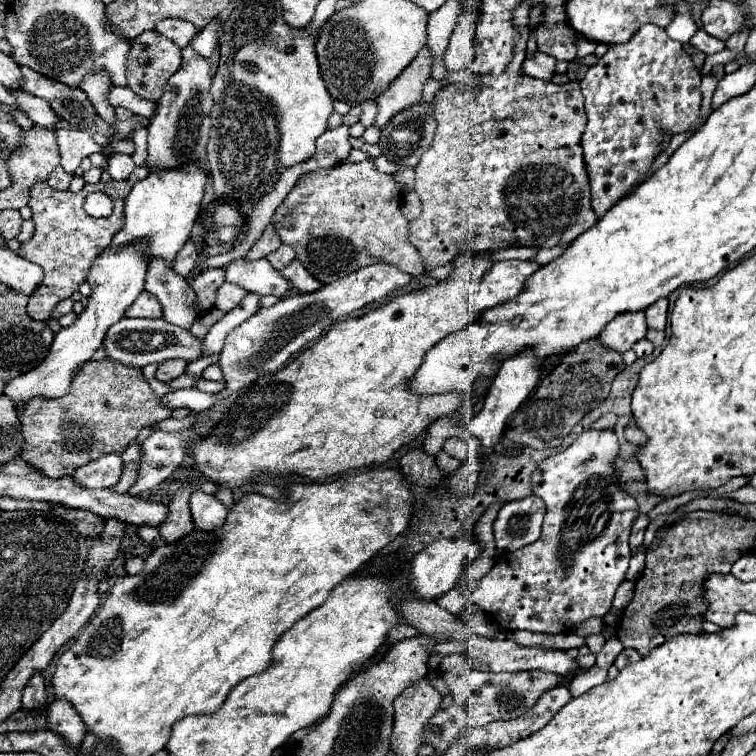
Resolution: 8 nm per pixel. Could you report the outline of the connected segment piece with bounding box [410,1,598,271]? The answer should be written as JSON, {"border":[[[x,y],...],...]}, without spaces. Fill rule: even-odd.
{"border":[[[522,1],[520,5],[516,5],[516,9],[512,13],[512,23],[518,27],[518,39],[514,43],[514,49],[516,49],[514,57],[502,75],[492,77],[490,83],[484,81],[476,89],[466,87],[462,83],[446,85],[434,95],[434,119],[438,123],[436,137],[434,137],[432,147],[422,155],[422,161],[414,171],[416,173],[414,191],[422,199],[422,215],[418,219],[410,221],[410,243],[420,251],[424,265],[426,265],[426,271],[450,263],[456,257],[456,253],[460,253],[460,251],[478,253],[478,251],[498,249],[498,247],[510,245],[512,241],[520,241],[520,245],[534,245],[534,247],[554,247],[560,243],[568,243],[568,241],[576,239],[578,235],[582,235],[586,229],[590,229],[598,221],[598,217],[596,217],[596,213],[592,213],[592,205],[590,205],[588,171],[586,171],[586,165],[582,159],[582,147],[580,147],[580,137],[582,137],[582,131],[586,125],[584,97],[582,97],[580,85],[576,81],[570,81],[566,85],[556,85],[556,83],[546,83],[542,79],[534,79],[534,77],[520,73],[522,71],[520,65],[524,61],[524,51],[526,51],[526,47],[522,47],[522,41],[528,41],[528,39],[524,39],[524,31],[528,31],[528,11],[530,11],[528,1]]]}

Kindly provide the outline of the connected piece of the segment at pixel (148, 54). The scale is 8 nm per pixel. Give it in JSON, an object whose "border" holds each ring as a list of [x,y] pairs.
{"border":[[[146,31],[132,41],[130,61],[128,61],[128,87],[136,95],[140,95],[148,101],[158,101],[164,85],[178,71],[180,63],[182,63],[180,49],[172,41],[168,41],[166,37],[162,37],[156,31]]]}

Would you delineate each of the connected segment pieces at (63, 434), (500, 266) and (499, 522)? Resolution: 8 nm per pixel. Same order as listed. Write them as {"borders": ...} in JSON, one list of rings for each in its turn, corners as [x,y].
{"borders":[[[[112,359],[86,361],[72,375],[70,393],[56,399],[36,397],[24,407],[22,459],[48,477],[72,475],[78,467],[106,455],[122,453],[144,425],[170,417],[170,409],[158,403],[140,369],[120,365]]],[[[498,261],[480,283],[472,311],[480,313],[494,305],[506,303],[526,289],[526,279],[540,269],[536,261]]],[[[530,495],[520,501],[504,503],[494,521],[494,539],[498,551],[516,551],[540,537],[544,503]]]]}

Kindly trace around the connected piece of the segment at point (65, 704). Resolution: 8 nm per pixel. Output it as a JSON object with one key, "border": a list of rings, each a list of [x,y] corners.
{"border":[[[56,699],[54,703],[50,703],[48,723],[50,731],[64,735],[74,747],[78,747],[80,741],[84,739],[86,733],[84,721],[80,719],[80,713],[72,707],[72,703],[66,699]]]}

